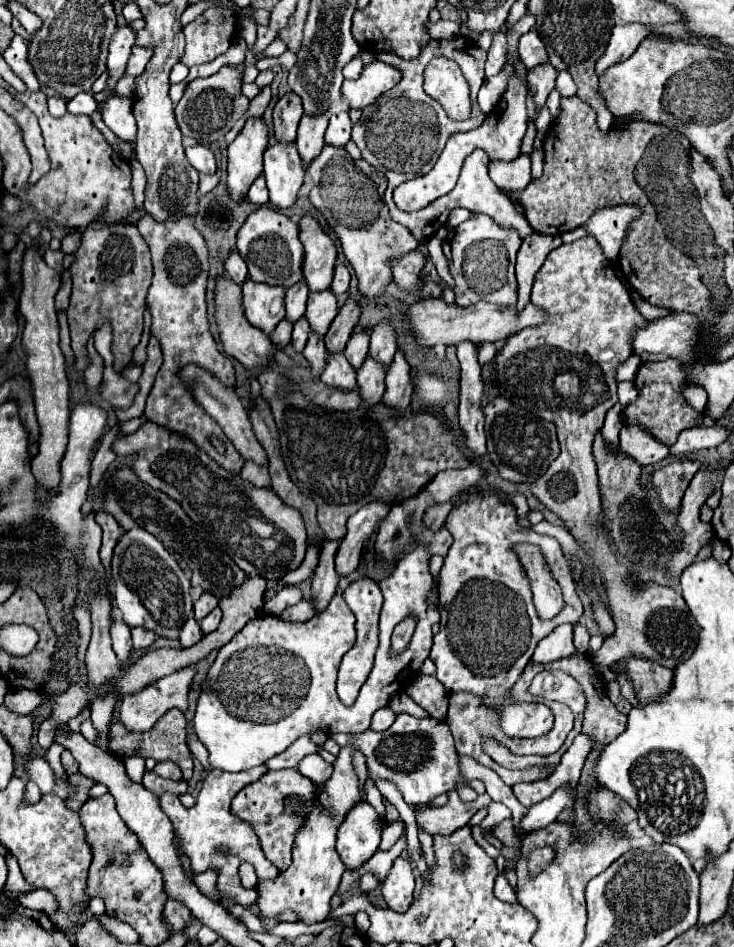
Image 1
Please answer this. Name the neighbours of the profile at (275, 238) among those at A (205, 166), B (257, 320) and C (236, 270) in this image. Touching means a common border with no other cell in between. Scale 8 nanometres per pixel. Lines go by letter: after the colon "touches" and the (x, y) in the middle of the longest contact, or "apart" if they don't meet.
A: apart
B: touches (266, 283)
C: touches (244, 261)

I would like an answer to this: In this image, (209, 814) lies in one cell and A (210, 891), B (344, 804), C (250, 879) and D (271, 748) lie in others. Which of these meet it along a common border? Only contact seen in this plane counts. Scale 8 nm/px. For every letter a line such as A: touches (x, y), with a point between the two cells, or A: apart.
A: touches (216, 881)
B: touches (270, 881)
C: touches (239, 876)
D: touches (237, 771)

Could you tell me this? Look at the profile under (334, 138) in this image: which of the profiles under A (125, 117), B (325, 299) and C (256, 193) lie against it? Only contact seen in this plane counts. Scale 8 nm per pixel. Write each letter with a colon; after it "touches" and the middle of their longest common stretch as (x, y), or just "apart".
A: apart
B: apart
C: apart

